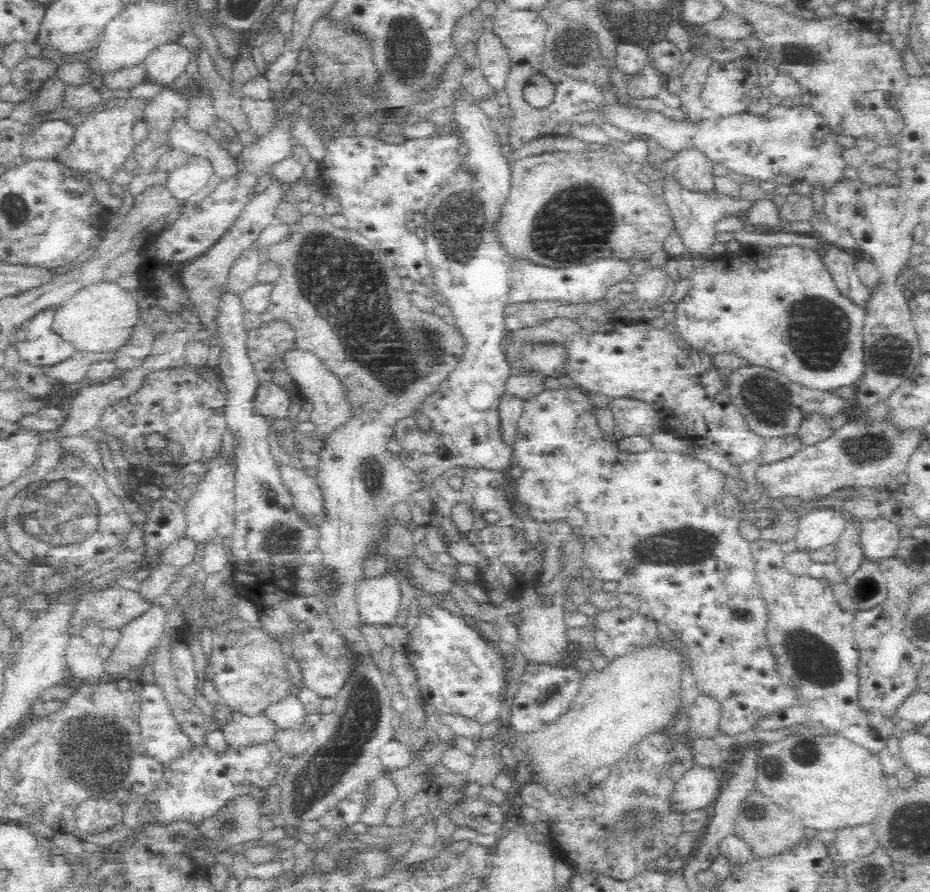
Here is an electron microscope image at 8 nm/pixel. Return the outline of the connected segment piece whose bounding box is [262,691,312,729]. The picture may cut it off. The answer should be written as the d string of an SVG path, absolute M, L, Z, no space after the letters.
M294 691L289 696L270 704L262 714L278 729L302 729L312 723L306 719L304 708L299 704Z

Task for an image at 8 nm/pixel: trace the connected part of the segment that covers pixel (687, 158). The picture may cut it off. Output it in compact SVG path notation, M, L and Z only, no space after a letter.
M682 151L681 153L677 153L675 159L671 161L662 160L662 164L656 164L655 167L659 167L660 165L662 165L663 168L667 168L669 172L673 170L675 175L681 180L681 185L687 189L688 193L694 191L712 191L715 189L713 178L719 170L698 151Z

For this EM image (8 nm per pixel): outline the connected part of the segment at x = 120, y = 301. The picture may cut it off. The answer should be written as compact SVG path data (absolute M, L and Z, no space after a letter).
M112 279L90 283L74 296L68 297L53 311L52 331L77 351L109 352L122 347L136 325L135 293L120 288Z

